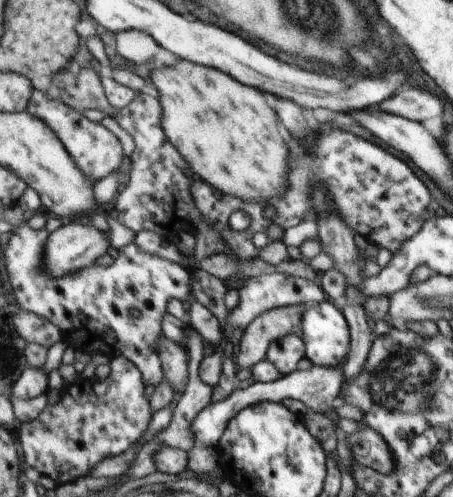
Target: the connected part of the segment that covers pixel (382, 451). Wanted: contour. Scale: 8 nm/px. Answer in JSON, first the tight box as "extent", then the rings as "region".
{"extent":[347,429,395,475],"region":[[[365,429],[347,435],[347,443],[356,463],[374,469],[381,475],[389,475],[395,470],[390,449],[376,431]]]}

